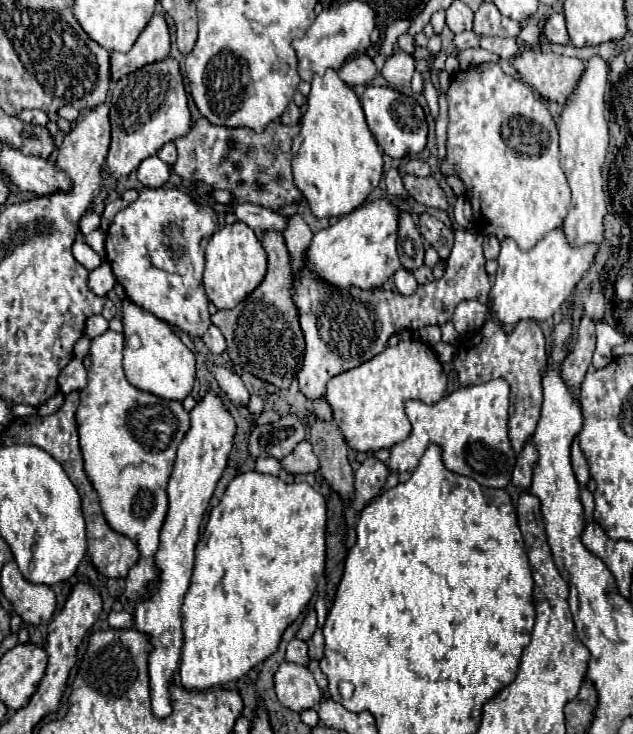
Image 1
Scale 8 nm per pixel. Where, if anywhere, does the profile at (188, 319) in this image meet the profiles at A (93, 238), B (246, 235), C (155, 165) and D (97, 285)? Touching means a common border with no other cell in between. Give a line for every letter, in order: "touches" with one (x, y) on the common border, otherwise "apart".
A: touches (104, 245)
B: touches (204, 266)
C: touches (154, 187)
D: touches (111, 268)

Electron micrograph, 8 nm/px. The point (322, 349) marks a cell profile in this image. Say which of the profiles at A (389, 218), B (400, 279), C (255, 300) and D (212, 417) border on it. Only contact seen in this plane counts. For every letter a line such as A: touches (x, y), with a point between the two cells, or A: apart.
A: touches (336, 286)
B: touches (404, 294)
C: touches (300, 327)
D: apart

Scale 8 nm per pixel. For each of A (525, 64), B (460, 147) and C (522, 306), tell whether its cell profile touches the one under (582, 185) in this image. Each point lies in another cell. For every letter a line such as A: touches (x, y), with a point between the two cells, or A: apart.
A: touches (576, 86)
B: touches (563, 171)
C: touches (579, 245)

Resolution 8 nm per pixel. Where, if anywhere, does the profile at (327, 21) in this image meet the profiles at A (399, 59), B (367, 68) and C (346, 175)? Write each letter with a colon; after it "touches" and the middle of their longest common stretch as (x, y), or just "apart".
A: apart
B: touches (349, 57)
C: touches (323, 73)

